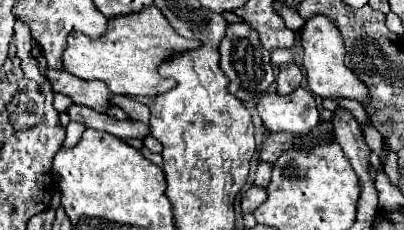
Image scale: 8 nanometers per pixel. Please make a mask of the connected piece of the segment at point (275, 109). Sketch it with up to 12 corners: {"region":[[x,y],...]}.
{"region":[[263,93],[255,109],[269,131],[305,133],[319,123],[315,95]]}

